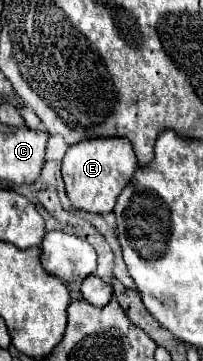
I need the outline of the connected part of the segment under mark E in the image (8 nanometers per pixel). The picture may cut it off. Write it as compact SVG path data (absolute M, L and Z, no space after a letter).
M90 138L68 148L62 162L62 178L74 208L106 214L112 212L120 190L128 184L128 180L132 180L132 172L136 168L136 154L126 138Z

